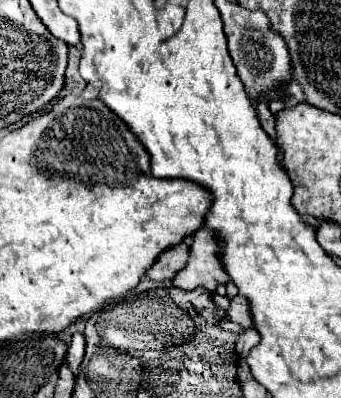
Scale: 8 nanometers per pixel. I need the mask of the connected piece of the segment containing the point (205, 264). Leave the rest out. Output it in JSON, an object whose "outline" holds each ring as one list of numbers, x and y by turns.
{"outline":[[204,228,196,230,194,242,190,246,188,262,182,270,174,274,170,286,182,290,194,290,202,286,212,292,216,290,218,284,226,284,226,282,228,276,224,274,224,268,216,258,216,242,212,242,212,234,208,234,208,230]]}

